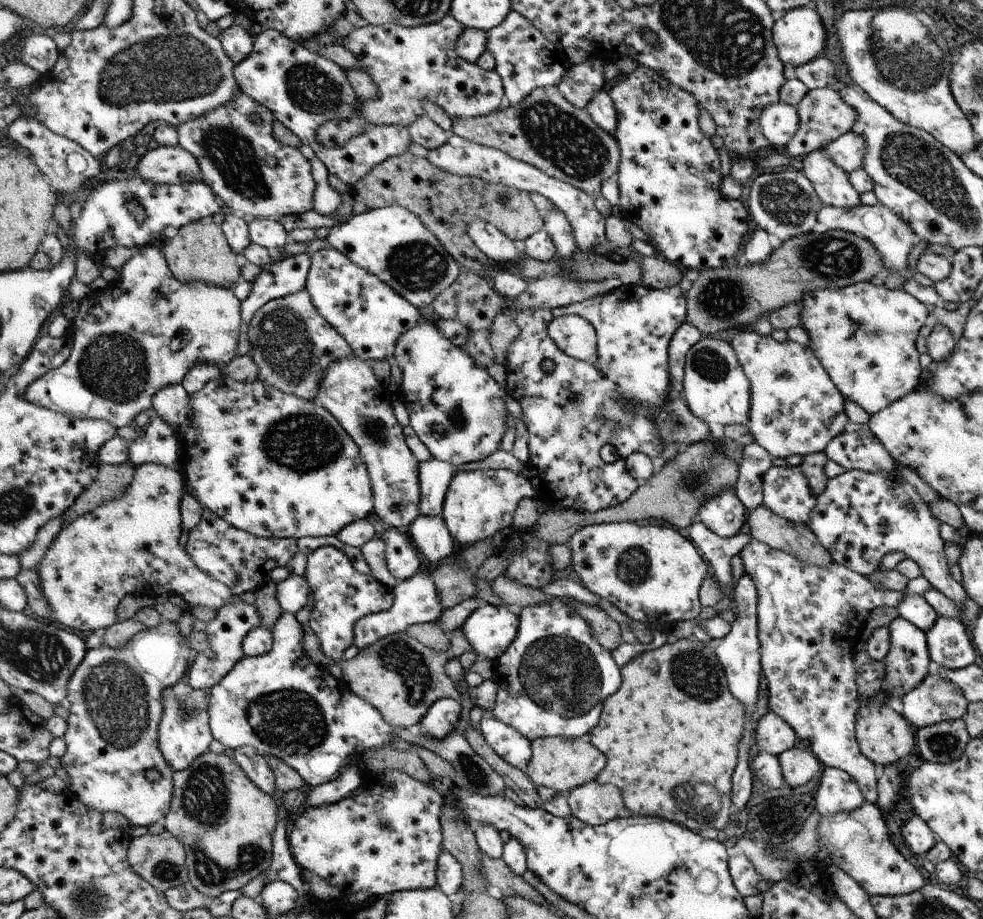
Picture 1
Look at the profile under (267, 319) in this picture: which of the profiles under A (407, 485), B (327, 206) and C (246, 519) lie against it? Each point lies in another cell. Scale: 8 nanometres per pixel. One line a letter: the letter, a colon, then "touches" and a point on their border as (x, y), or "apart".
A: touches (325, 374)
B: apart
C: touches (284, 392)

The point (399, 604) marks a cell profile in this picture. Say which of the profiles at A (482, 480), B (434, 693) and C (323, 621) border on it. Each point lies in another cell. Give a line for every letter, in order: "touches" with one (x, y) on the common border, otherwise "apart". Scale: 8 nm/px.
A: apart
B: touches (382, 638)
C: touches (371, 613)

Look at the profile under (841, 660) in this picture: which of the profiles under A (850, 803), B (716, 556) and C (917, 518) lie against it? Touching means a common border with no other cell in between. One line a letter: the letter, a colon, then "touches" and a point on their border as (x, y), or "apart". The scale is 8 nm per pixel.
A: touches (850, 776)
B: touches (744, 545)
C: touches (849, 568)

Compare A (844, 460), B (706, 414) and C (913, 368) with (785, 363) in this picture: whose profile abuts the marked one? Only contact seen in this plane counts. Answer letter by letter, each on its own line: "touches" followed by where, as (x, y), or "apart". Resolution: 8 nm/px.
A: touches (841, 433)
B: touches (739, 361)
C: touches (824, 367)

